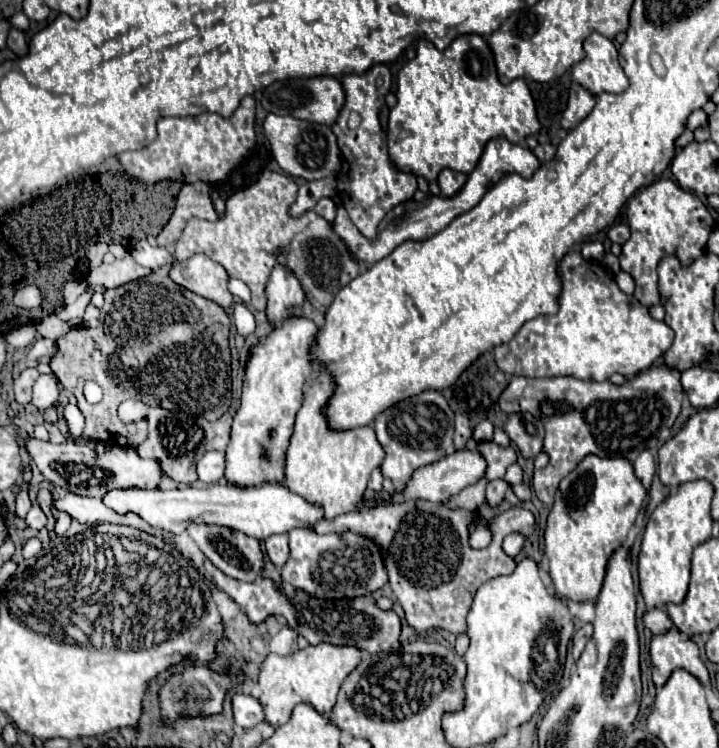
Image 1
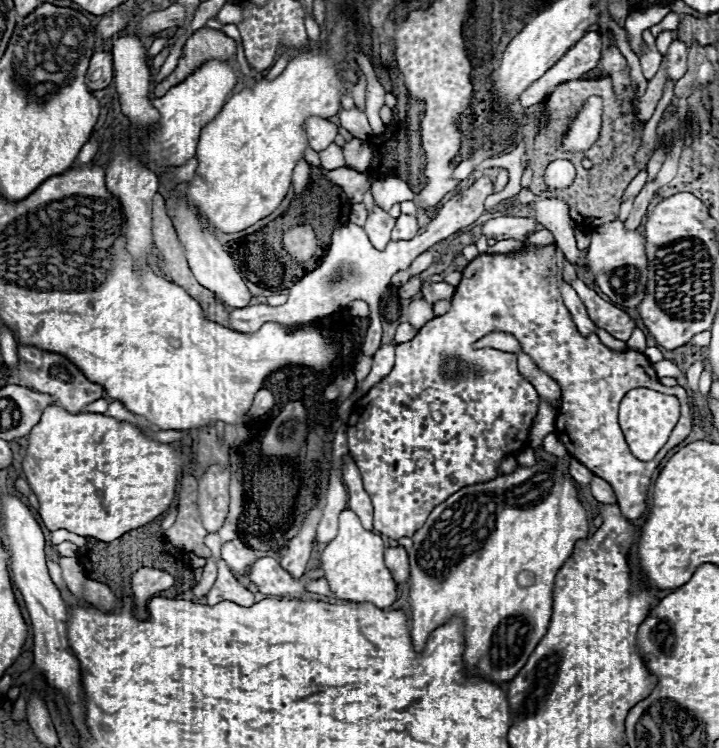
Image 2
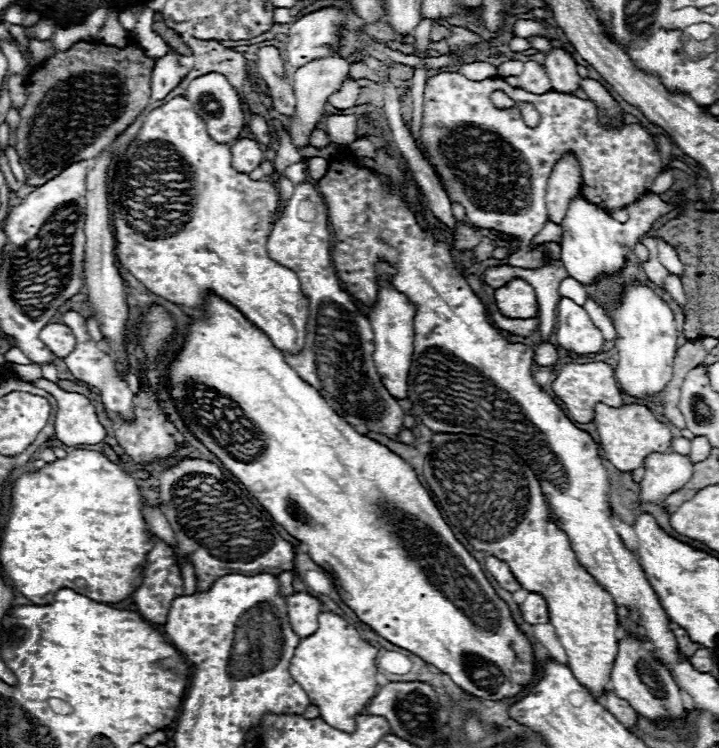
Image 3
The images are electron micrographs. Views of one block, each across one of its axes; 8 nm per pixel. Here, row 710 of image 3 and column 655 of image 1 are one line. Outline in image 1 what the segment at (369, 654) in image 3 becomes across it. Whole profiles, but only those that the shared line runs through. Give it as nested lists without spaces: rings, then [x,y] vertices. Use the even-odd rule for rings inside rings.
[[[572,248],[558,262],[558,274],[564,290],[564,296],[558,298],[558,312],[526,322],[508,344],[494,348],[494,362],[502,372],[526,378],[574,376],[604,382],[614,372],[636,376],[648,370],[670,348],[672,328],[654,320],[646,306],[618,288],[614,274],[584,260],[578,248]]]

